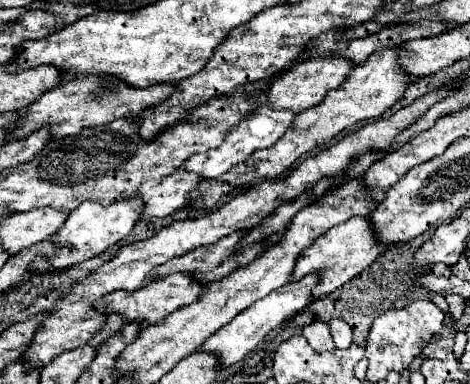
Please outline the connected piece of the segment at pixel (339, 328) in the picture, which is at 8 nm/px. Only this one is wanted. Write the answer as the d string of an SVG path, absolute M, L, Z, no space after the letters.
M333 319L329 321L329 329L337 349L347 349L351 345L351 327L347 327L347 323L343 323L341 319Z

